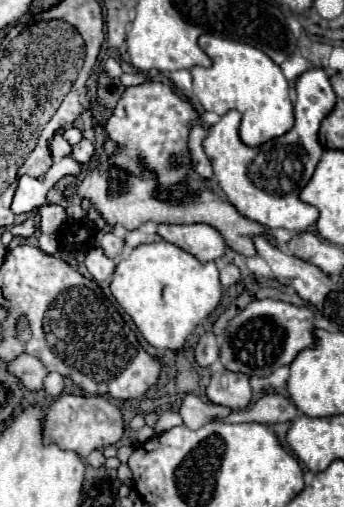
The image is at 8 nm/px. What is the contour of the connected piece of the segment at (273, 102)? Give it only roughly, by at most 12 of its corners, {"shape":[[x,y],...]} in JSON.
{"shape":[[202,35],[204,111],[240,111],[258,147],[292,129],[288,81],[252,45]]}

